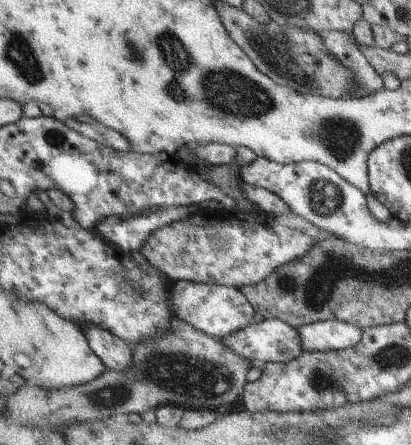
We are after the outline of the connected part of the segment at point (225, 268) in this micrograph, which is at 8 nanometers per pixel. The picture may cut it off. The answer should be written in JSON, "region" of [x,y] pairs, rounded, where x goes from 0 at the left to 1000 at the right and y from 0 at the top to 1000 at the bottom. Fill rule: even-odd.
{"region":[[[513,465],[509,481],[472,479],[448,494],[375,517],[333,573],[375,593],[375,604],[389,602],[421,636],[433,629],[457,629],[494,638],[552,640],[594,652],[637,636],[637,629],[652,625],[676,602],[713,591],[715,584],[730,584],[735,575],[749,575],[781,548],[783,544],[764,530],[727,521],[723,515],[674,506],[650,512],[633,501],[623,483],[606,476],[577,470],[552,470],[550,476],[547,467]]]}

